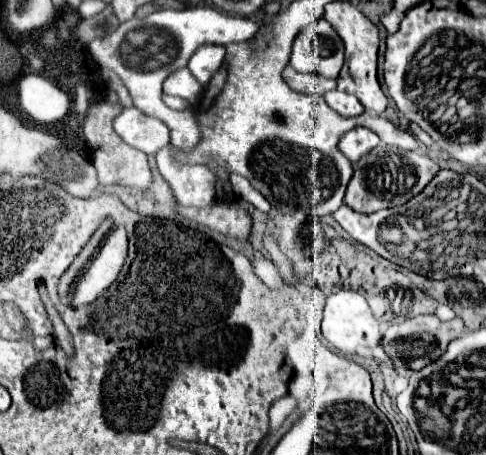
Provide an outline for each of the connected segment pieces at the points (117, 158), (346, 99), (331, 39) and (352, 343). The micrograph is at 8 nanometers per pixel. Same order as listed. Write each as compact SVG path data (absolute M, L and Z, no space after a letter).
M100 101L100 103L92 103L84 121L84 137L88 141L88 145L92 147L92 163L98 171L98 179L102 185L128 185L140 191L146 191L152 183L152 173L150 173L150 165L148 165L148 157L144 151L130 147L128 143L124 143L114 127L112 121L120 115L122 105L106 105L108 101Z
M338 89L334 91L328 91L324 93L324 101L340 115L344 117L354 117L354 115L360 115L364 111L364 107L360 105L360 101L354 97L354 95L348 95L348 93L342 93Z
M326 19L302 29L292 45L290 65L296 71L320 73L336 79L344 63L344 43Z
M338 291L332 293L326 299L326 307L324 307L324 323L322 323L322 333L324 337L340 351L340 341L342 341L342 351L344 355L358 355L360 349L368 349L368 347L376 347L382 341L382 331L380 331L380 323L374 319L366 299L356 293L356 291Z

